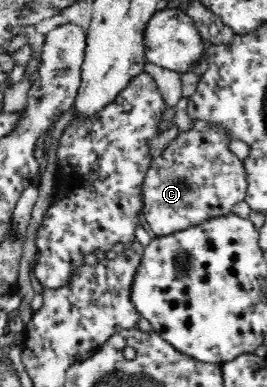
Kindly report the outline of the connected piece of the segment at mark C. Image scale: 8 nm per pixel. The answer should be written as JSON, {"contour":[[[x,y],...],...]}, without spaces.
{"contour":[[[193,120],[192,124],[192,129],[182,131],[160,155],[154,156],[155,165],[146,175],[147,185],[142,214],[156,236],[190,229],[208,218],[229,214],[232,212],[232,206],[238,201],[245,201],[248,184],[246,184],[244,166],[242,160],[228,149],[230,138],[224,134],[224,130],[212,128],[208,123]]]}

